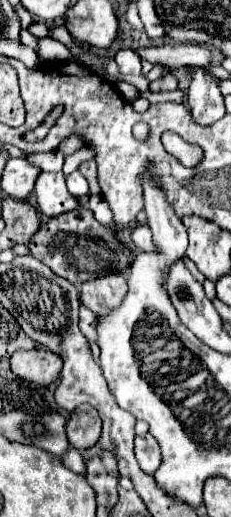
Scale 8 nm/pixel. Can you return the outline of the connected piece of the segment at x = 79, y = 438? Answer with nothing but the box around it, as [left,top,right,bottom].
[66,405,102,451]

